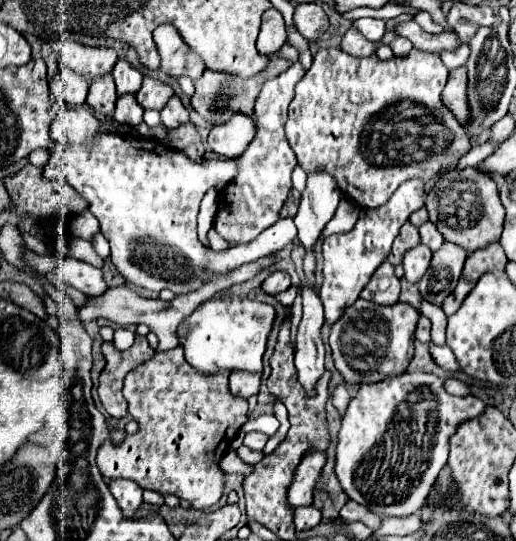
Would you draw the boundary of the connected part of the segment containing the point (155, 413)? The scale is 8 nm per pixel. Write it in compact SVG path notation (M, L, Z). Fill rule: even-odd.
M182 347L166 353L156 353L152 359L148 359L148 363L142 363L140 367L130 371L124 379L124 397L128 399L130 415L138 421L138 433L126 435L120 443L106 439L100 445L96 455L100 475L106 481L130 479L142 489L188 499L194 509L208 509L218 503L224 491L224 473L218 463L230 449L234 435L248 421L248 403L246 399L232 397L232 393L228 391L228 375L230 371L220 371L214 375L196 371L184 359Z

